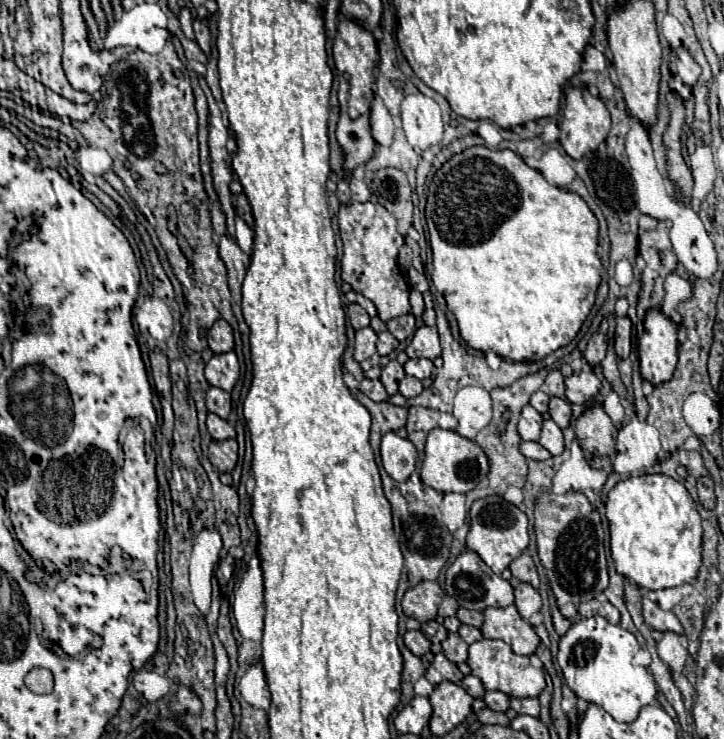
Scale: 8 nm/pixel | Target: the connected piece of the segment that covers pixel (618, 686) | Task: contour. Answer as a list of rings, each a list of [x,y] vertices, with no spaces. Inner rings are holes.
[[[601,615],[579,619],[559,639],[557,663],[569,689],[599,707],[603,707],[615,721],[633,721],[639,709],[653,703],[657,697],[657,685],[645,667],[633,665],[633,657],[639,651],[639,643],[633,633],[609,623]]]

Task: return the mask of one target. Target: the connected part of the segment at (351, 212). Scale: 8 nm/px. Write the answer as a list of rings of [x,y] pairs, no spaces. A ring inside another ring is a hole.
[[[353,201],[349,207],[339,209],[339,231],[343,241],[341,279],[375,303],[381,321],[409,315],[409,285],[397,265],[399,249],[405,243],[397,231],[397,219],[379,203]]]

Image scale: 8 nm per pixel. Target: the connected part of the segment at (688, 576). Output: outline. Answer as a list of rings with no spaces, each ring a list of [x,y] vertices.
[[[641,475],[629,477],[619,481],[607,501],[607,521],[609,521],[609,535],[611,535],[611,557],[617,567],[617,573],[623,577],[633,579],[643,589],[665,589],[683,583],[693,583],[697,571],[701,567],[701,517],[697,507],[689,495],[689,491],[675,479],[667,475]]]

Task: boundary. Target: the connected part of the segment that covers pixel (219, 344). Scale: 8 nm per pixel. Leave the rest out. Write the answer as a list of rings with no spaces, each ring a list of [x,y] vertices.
[[[219,319],[207,333],[207,343],[213,353],[227,353],[233,349],[233,329],[227,321]]]

